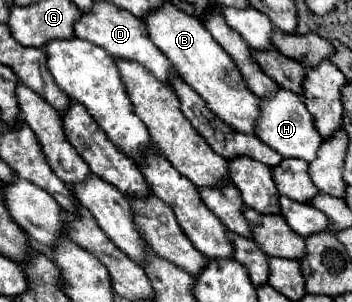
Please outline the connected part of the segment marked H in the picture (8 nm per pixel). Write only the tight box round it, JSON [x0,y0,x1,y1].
[256,88,322,162]

